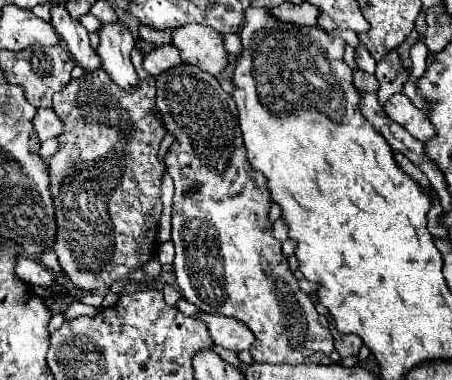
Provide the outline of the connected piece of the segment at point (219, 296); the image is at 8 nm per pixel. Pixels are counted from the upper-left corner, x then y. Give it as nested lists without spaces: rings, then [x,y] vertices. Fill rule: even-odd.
[[[181,62],[177,68],[169,68],[159,76],[155,102],[167,130],[175,136],[175,142],[165,156],[165,166],[175,182],[171,232],[175,244],[173,266],[183,298],[203,312],[233,316],[245,322],[255,334],[253,348],[249,350],[253,362],[319,364],[323,356],[329,356],[335,350],[333,336],[327,320],[317,314],[311,298],[301,292],[297,278],[289,270],[287,258],[281,254],[281,242],[271,234],[271,224],[267,222],[271,200],[265,178],[247,162],[233,98],[219,86],[215,76],[203,74],[203,70]]]

